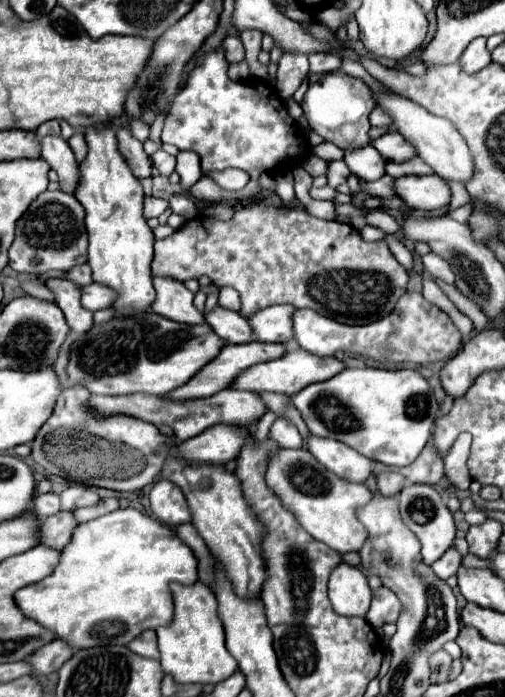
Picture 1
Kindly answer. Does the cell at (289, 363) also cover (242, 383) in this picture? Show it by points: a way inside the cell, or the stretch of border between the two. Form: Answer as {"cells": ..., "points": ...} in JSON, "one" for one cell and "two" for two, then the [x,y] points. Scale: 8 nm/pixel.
{"cells":"one","points":[[266,374]]}

